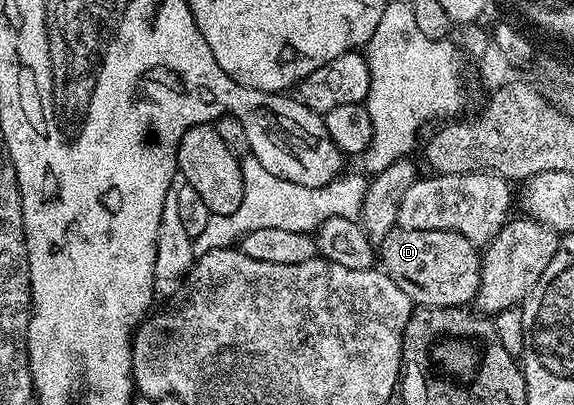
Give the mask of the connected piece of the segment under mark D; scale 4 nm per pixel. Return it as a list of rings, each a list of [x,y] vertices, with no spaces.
[[[395,227],[377,244],[377,260],[387,277],[411,299],[412,305],[424,308],[462,308],[470,305],[479,292],[481,282],[481,252],[476,245],[456,232],[446,233],[447,252],[443,252],[444,237],[438,232]]]

